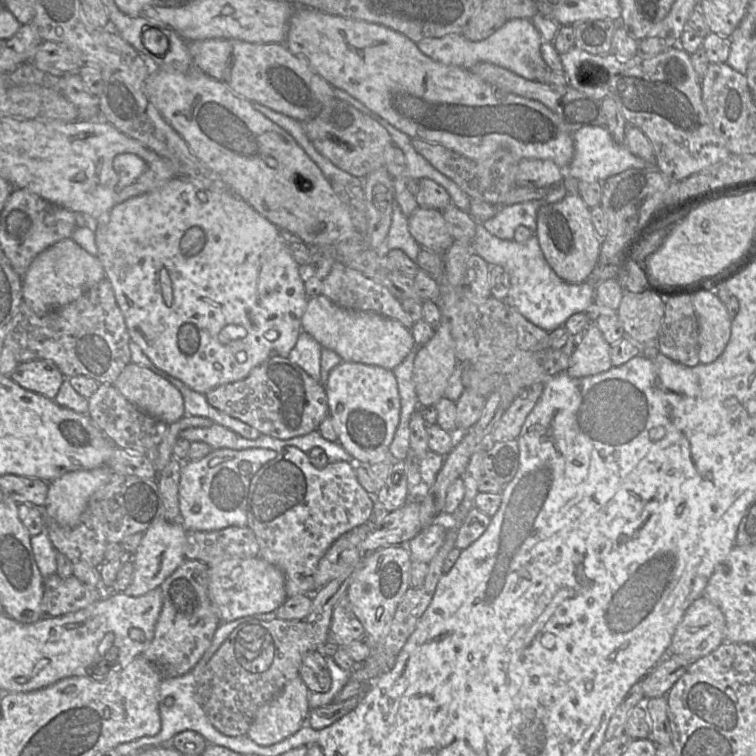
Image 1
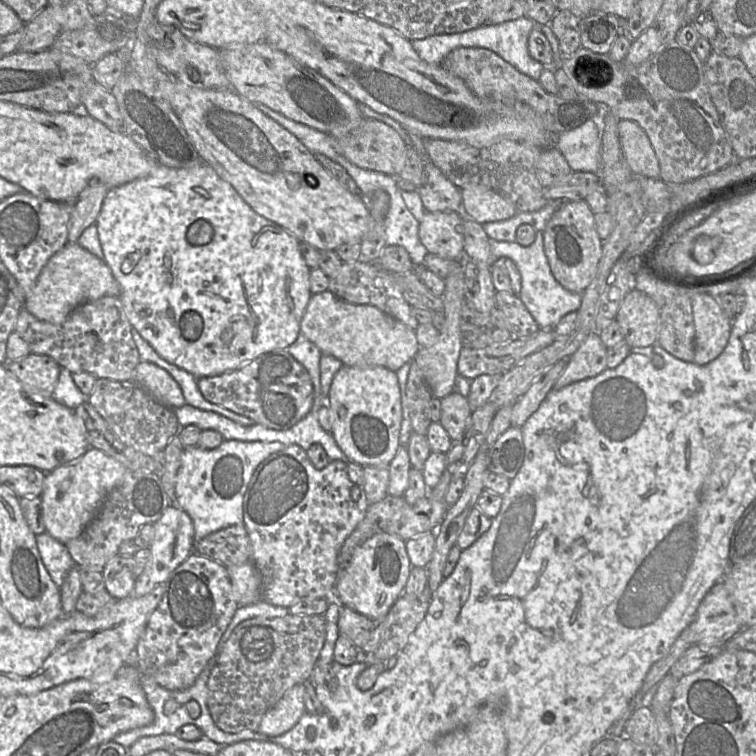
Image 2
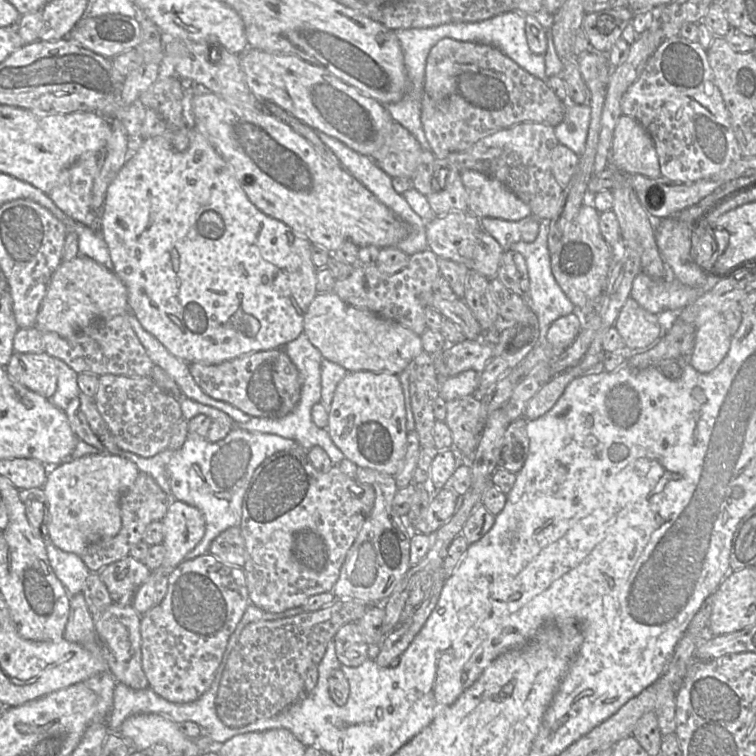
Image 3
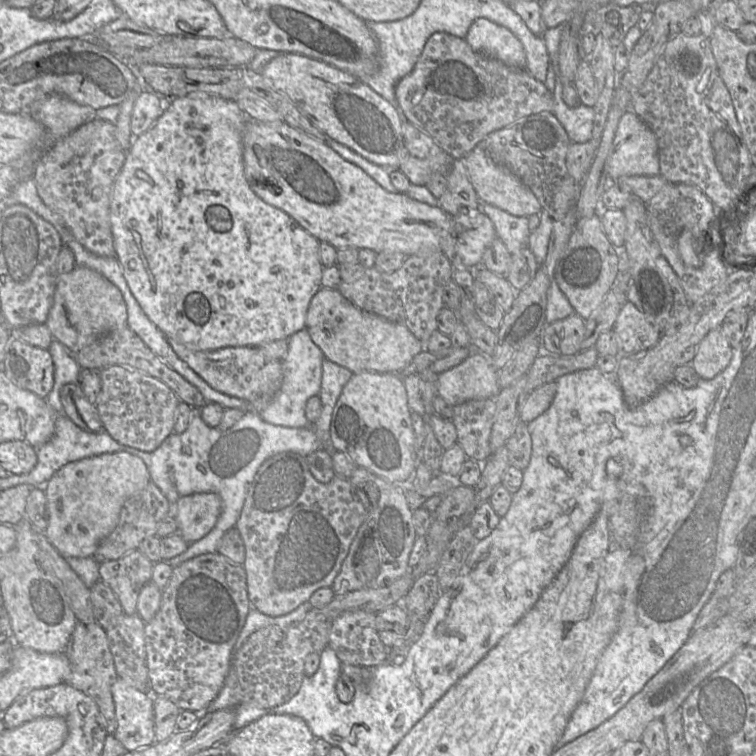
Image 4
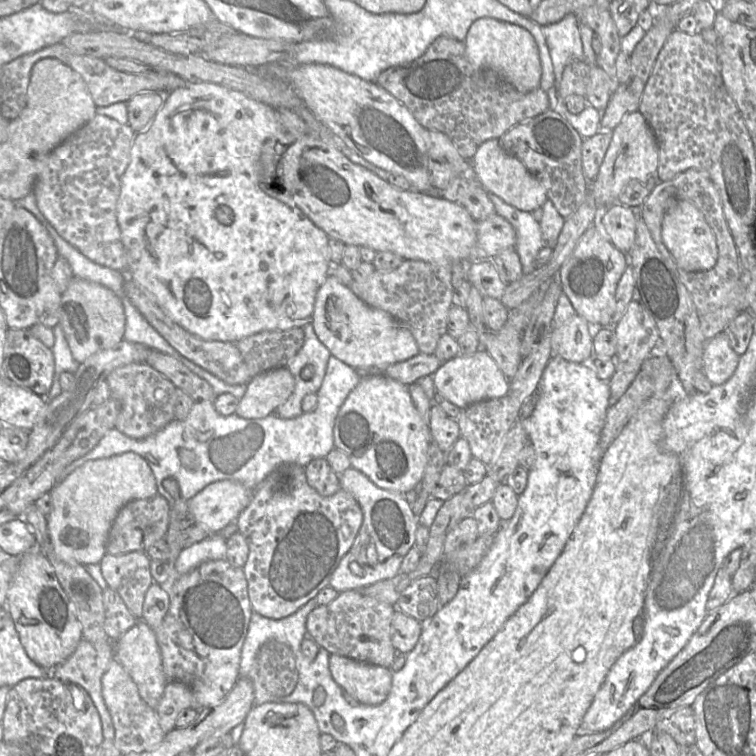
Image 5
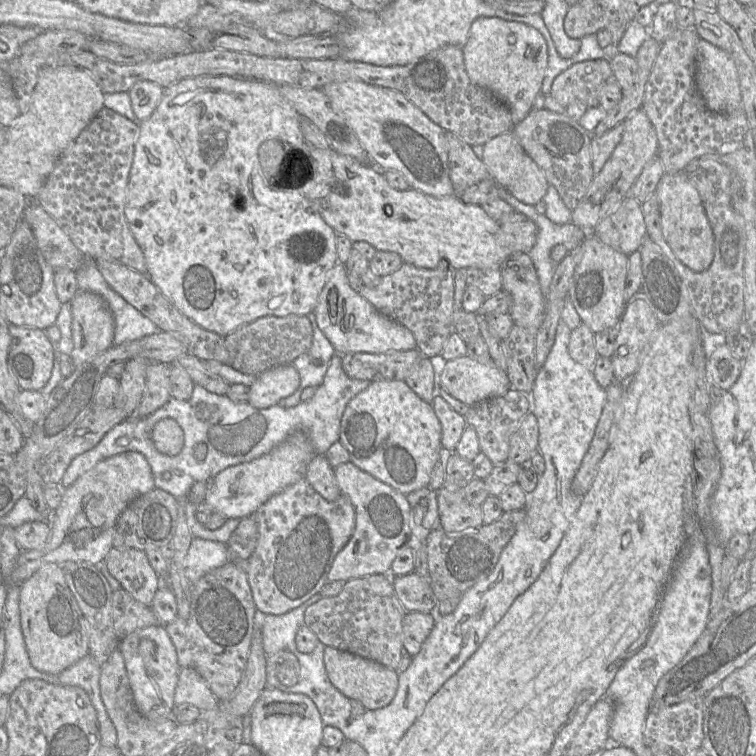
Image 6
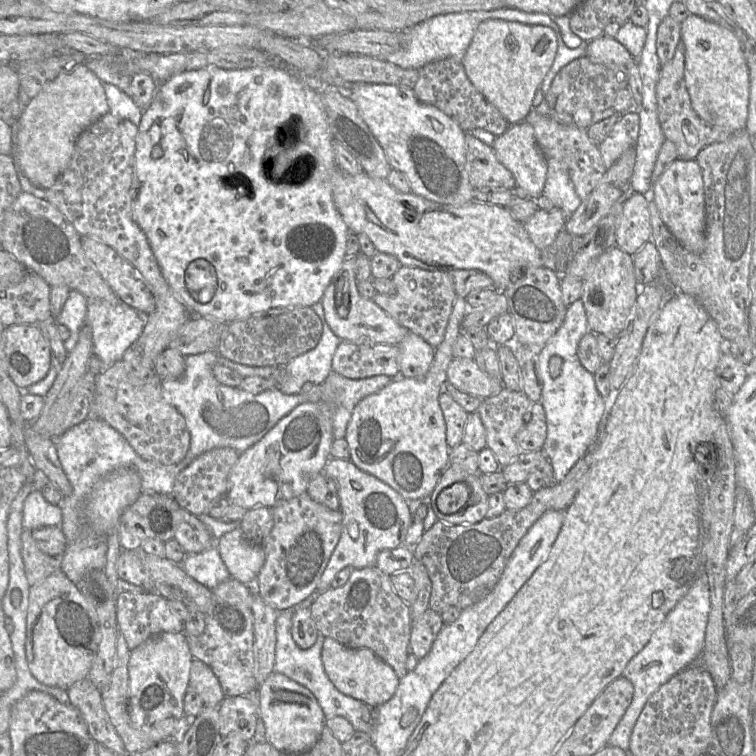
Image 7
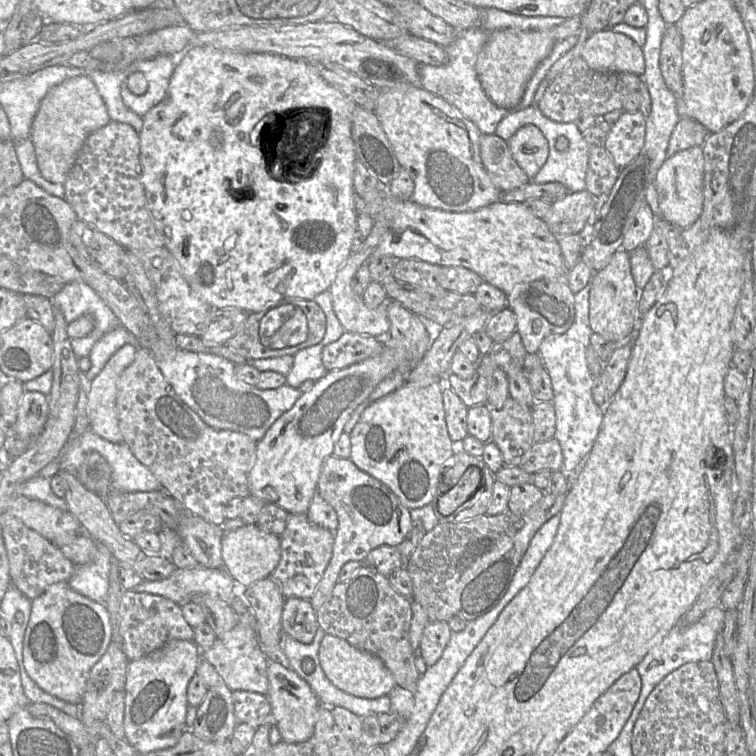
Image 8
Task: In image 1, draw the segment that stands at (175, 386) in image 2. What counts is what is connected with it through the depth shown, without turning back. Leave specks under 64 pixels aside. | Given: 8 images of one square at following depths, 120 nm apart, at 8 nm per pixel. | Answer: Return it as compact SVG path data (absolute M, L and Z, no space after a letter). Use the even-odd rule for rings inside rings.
M130 362L113 384L133 405L170 425L184 416L181 392L150 369Z

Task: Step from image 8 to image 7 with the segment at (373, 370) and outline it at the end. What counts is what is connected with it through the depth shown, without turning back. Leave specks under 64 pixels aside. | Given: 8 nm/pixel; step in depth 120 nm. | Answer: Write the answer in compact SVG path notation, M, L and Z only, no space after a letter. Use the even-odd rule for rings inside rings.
M324 402L299 404L262 439L240 453L228 477L226 496L230 503L247 510L256 506L272 508L306 492L309 481L324 472L330 459L332 416L332 406Z

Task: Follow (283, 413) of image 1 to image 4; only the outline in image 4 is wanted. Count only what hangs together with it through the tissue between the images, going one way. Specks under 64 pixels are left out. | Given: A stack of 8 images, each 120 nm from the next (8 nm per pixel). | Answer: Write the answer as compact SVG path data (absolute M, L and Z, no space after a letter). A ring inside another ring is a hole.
M167 338L176 354L214 390L250 403L250 411L259 413L279 392L283 382L282 361L265 357L258 347L237 346L214 350L194 350L173 338Z

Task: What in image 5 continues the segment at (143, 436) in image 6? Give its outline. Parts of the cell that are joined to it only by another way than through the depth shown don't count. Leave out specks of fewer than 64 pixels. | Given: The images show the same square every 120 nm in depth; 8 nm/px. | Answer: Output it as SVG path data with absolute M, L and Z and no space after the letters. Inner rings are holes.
M330 355L326 374L317 392L317 405L310 412L303 412L292 419L280 418L275 413L262 418L247 419L235 413L227 416L219 414L213 401L196 401L186 419L173 419L157 433L141 440L130 438L116 428L110 429L91 451L64 468L59 481L64 480L89 460L108 458L132 451L148 461L156 479L157 491L167 499L172 509L174 509L175 502L180 503L182 498L189 500L205 486L219 480L236 481L254 490L281 463L294 462L305 467L313 459L326 458L328 453L335 448L334 424L338 412L360 380L360 372ZM179 448L195 452L196 467L183 466ZM168 477L174 478L179 485L180 497L178 499L172 497L163 486L163 480Z

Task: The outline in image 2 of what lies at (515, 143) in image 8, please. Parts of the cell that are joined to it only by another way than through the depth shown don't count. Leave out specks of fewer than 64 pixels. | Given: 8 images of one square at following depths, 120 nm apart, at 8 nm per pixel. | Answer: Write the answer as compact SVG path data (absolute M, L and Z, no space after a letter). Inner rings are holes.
M464 188L461 192L466 212L479 224L506 220L518 212L509 199L488 188Z

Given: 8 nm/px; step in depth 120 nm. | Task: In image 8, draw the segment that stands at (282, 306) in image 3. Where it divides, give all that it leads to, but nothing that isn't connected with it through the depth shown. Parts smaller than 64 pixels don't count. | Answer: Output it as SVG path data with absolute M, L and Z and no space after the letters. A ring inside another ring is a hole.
M207 46L189 47L182 55L179 56L174 72L170 78L165 98L153 108L151 108L143 116L143 128L140 135L140 163L141 163L141 182L144 186L147 208L150 212L152 221L162 235L169 251L177 260L181 272L192 291L202 300L207 302L213 309L225 307L238 307L249 313L257 313L262 311L283 299L295 298L303 300L314 300L314 298L329 290L334 282L336 275L351 254L351 244L355 232L357 231L357 219L359 212L357 210L357 198L353 185L354 163L356 161L356 153L354 142L352 139L352 114L354 108L358 106L349 97L342 92L329 85L312 67L310 62L303 59L293 59L279 54L273 53L233 53L218 50ZM306 151L312 152L312 159L305 161ZM285 159L296 159L296 163L291 166L291 170L287 170L287 162Z

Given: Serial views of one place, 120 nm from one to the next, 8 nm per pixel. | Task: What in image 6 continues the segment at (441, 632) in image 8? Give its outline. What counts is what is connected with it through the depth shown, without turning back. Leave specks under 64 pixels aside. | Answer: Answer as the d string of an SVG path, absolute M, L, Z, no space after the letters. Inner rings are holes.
M407 612L402 620L403 647L411 656L419 653L425 639L432 631L436 614L434 612Z

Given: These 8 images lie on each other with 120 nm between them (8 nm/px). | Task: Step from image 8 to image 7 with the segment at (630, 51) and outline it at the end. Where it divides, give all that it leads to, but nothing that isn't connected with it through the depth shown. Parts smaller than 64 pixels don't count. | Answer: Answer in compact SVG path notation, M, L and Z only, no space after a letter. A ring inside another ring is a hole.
M602 35L588 42L586 57L593 63L627 66L634 59L615 38Z

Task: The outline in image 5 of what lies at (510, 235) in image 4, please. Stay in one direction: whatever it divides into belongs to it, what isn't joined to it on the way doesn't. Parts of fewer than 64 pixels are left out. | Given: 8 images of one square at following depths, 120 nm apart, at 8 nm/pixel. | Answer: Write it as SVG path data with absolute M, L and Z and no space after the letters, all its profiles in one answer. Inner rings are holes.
M488 193L488 196L494 204L496 214L505 218L515 230L514 248L520 258L523 275L532 273L539 251L546 246L539 222L530 212L521 211L507 204L495 194Z

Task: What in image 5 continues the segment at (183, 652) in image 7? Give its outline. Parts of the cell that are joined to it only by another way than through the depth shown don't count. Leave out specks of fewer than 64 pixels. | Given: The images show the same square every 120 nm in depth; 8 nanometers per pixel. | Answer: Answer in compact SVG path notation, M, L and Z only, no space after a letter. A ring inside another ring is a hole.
M139 619L115 642L114 657L130 675L142 699L155 709L162 698L168 681L163 671L161 653L154 629Z

